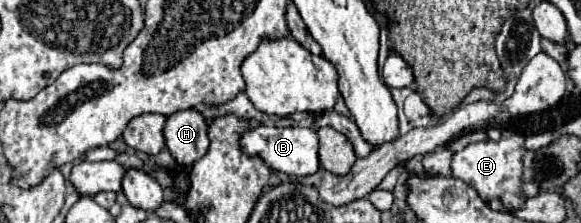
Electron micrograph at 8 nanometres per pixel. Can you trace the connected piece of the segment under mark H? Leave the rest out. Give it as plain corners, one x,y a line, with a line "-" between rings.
195,109
171,113
167,115
163,129
165,145
179,163
191,165
207,153
207,127
205,117

